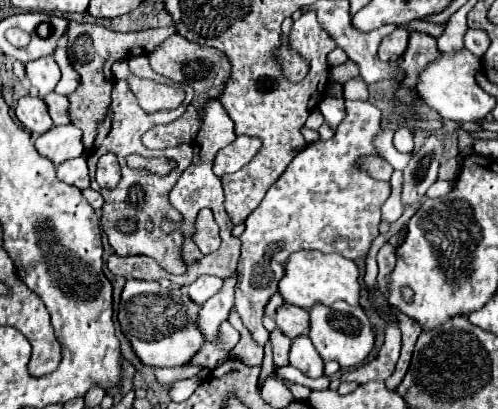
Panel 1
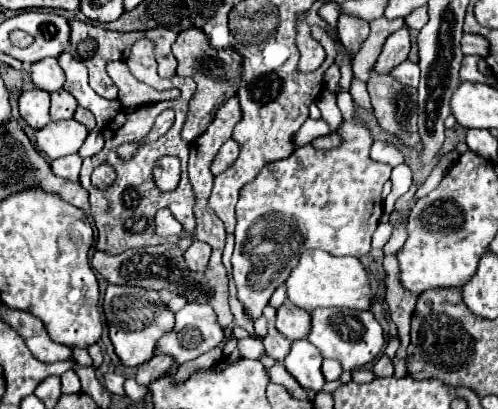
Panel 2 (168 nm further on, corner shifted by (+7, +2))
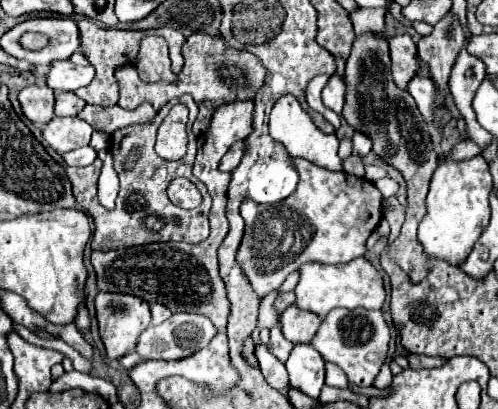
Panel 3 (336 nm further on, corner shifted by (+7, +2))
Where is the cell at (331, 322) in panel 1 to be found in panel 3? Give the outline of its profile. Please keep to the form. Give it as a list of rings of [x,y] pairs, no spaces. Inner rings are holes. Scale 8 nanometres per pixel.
[[[332,309],[328,313],[312,339],[312,347],[324,357],[324,361],[338,365],[350,383],[358,387],[370,387],[386,361],[390,343],[390,329],[382,317],[382,311],[368,311],[368,309]]]

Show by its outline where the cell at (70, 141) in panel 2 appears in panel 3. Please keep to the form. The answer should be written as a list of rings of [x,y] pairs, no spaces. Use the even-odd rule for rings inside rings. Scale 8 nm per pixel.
[[[54,117],[44,127],[44,139],[56,153],[66,153],[90,143],[92,127],[80,117]]]

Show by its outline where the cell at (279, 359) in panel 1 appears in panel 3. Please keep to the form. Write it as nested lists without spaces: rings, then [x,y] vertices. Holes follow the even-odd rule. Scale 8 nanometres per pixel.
[[[280,325],[272,327],[272,331],[270,331],[270,343],[268,343],[270,353],[272,353],[274,357],[278,357],[282,363],[286,363],[286,359],[288,359],[292,347],[294,347],[294,343],[288,343],[288,341],[286,341],[286,337],[284,337],[282,331],[280,331]]]

